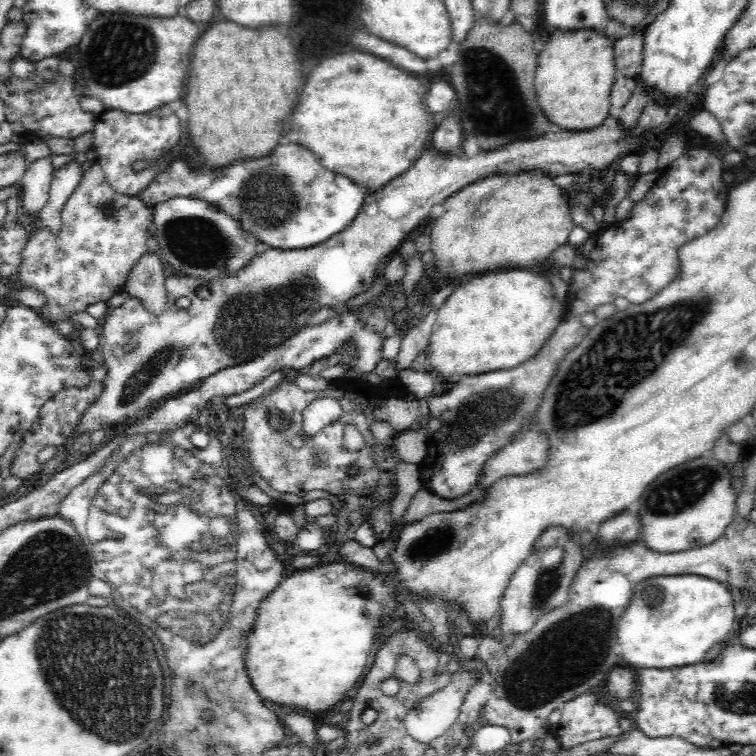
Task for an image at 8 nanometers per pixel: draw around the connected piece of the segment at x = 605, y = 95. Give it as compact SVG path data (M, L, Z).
M593 28L552 31L537 55L535 87L538 103L556 129L594 128L609 115L612 87L619 76L614 46L615 40Z

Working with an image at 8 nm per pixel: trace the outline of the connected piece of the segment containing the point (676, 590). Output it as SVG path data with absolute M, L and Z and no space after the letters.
M654 576L630 590L631 600L620 617L617 643L622 649L622 664L644 668L676 668L698 662L715 644L729 641L735 618L735 604L726 583L705 576Z

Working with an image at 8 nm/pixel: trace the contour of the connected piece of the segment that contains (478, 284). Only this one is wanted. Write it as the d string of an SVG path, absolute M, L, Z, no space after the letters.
M493 270L468 277L441 306L426 351L429 369L444 376L477 375L522 364L540 350L564 313L564 303L556 300L548 279L528 270Z

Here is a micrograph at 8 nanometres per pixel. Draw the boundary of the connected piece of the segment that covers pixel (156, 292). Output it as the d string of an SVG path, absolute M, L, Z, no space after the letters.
M146 252L130 269L123 292L138 298L145 311L152 316L162 316L167 306L166 277L159 255Z

